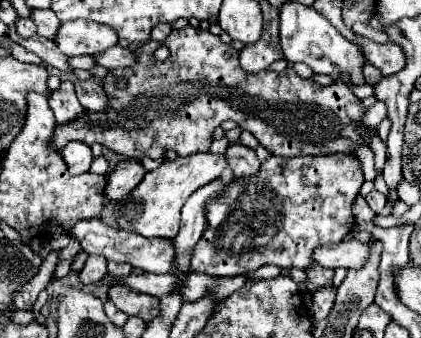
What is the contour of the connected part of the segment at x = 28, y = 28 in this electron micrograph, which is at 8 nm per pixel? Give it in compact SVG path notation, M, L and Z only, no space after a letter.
M19 19L19 21L17 21L17 33L19 33L19 37L23 37L23 39L37 35L35 23L33 23L31 19Z

